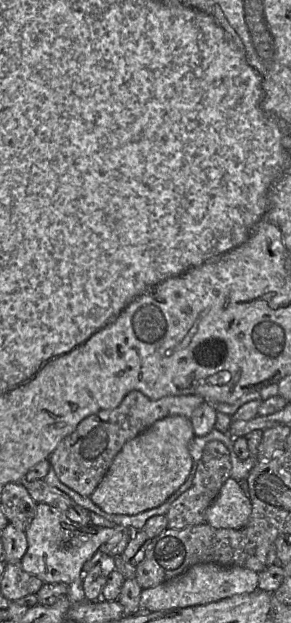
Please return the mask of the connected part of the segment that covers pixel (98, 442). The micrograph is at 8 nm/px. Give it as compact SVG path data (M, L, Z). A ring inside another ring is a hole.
M132 391L116 408L101 410L81 421L74 432L64 438L51 453L50 464L61 483L81 496L90 497L115 456L128 441L163 418L181 415L190 419L204 402L200 395L166 396L151 400L139 391Z

